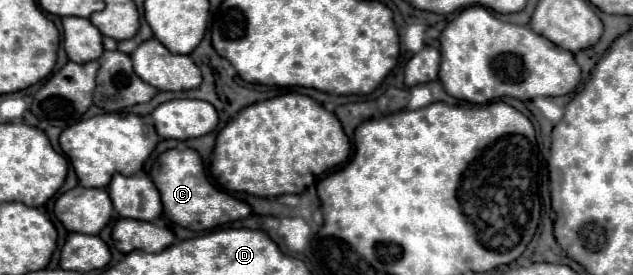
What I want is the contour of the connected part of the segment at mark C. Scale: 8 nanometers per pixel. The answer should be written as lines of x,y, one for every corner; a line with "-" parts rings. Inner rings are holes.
168,149
155,161
151,170
152,181
160,191
162,207
166,217
186,229
192,231
208,231
216,229
222,223
232,223
238,219
248,217
252,211
246,203
238,201
236,197
218,191
206,177
204,165
200,155
194,149

